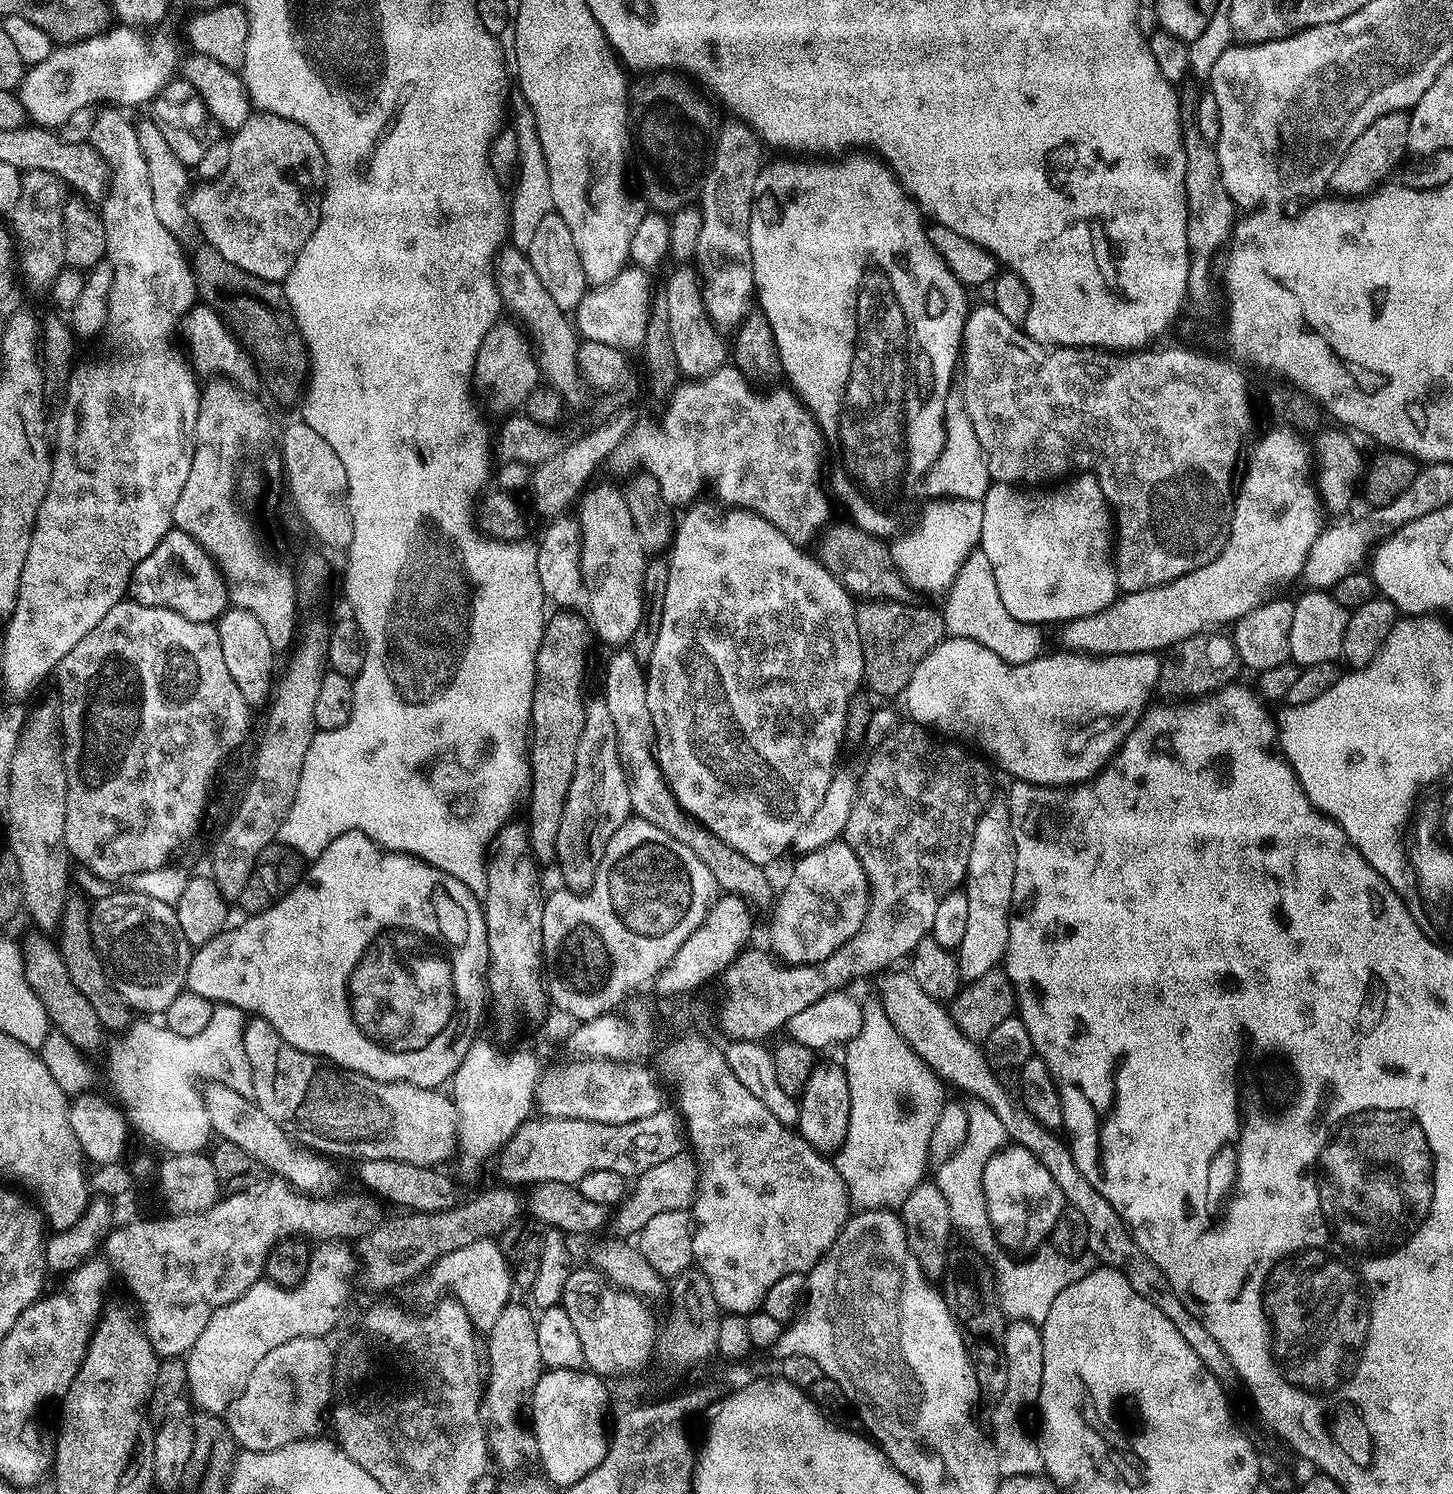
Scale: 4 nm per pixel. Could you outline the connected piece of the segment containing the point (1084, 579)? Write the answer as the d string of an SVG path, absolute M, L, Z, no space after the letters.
M1076 474L1067 482L1053 487L1051 490L1025 490L1023 487L1014 484L993 482L988 485L988 492L985 494L982 503L984 505L982 532L978 548L979 551L986 554L986 558L990 558L990 566L994 566L994 582L998 582L998 594L1002 598L1002 606L1006 606L1006 610L1015 620L1037 626L1056 623L1056 625L1059 625L1061 622L1098 614L1103 608L1110 606L1113 600L1117 599L1118 589L1116 587L1116 566L1114 563L1114 517L1095 476Z

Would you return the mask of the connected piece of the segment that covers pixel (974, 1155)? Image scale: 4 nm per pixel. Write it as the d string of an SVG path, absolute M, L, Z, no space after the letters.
M972 1098L966 1104L966 1142L958 1146L958 1150L944 1163L935 1169L934 1183L942 1190L942 1198L946 1198L946 1207L950 1210L950 1222L957 1233L964 1235L971 1251L981 1258L988 1258L998 1245L994 1239L992 1223L988 1218L984 1191L982 1190L982 1174L986 1162L994 1153L1009 1143L1006 1126L1002 1126L1002 1118L990 1110L982 1101Z

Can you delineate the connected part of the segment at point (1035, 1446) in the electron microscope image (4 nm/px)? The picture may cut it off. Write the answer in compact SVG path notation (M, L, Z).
M1012 1320L1004 1329L1004 1361L1006 1362L1006 1394L995 1401L990 1439L1001 1477L1038 1476L1044 1472L1040 1446L1035 1435L1024 1429L1024 1411L1035 1405L1042 1390L1041 1329L1028 1320Z

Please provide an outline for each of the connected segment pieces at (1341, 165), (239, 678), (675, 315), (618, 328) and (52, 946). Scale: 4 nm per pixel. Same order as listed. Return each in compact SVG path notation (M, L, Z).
M1407 111L1391 112L1378 118L1370 126L1366 126L1366 130L1362 130L1362 134L1354 138L1354 146L1350 146L1346 154L1342 154L1342 162L1338 162L1328 188L1336 191L1333 193L1337 197L1351 198L1365 195L1373 191L1381 182L1387 181L1391 177L1388 175L1392 171L1392 175L1397 171L1398 165L1408 152L1409 117Z
M229 607L224 615L215 621L215 625L218 638L222 642L222 655L230 669L230 678L238 682L238 690L242 693L242 698L246 698L249 709L263 709L274 695L272 671L276 668L278 656L266 638L262 622L258 622L258 618L254 618L254 614L244 608Z
M676 266L676 269L668 276L668 281L662 284L667 297L667 308L670 317L670 335L674 342L674 353L677 358L679 371L688 378L699 378L708 376L709 373L719 368L725 367L726 361L730 356L730 348L720 337L721 329L712 320L706 306L704 305L704 289L700 279L700 273L692 266Z
M629 266L615 279L584 293L574 313L574 327L583 339L603 342L621 350L639 349L646 338L647 319L650 318L654 285L649 269Z
M40 930L32 933L22 941L26 982L38 996L39 1002L45 1007L49 1025L61 1032L72 1045L81 1050L96 1048L100 1044L102 1025L98 1022L98 1014L90 1006L90 1001L74 986L70 978L70 970L66 970L66 962L62 962L62 954L57 941L51 935Z

